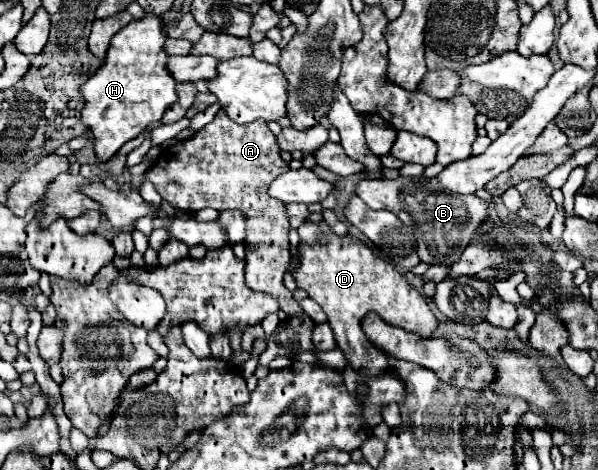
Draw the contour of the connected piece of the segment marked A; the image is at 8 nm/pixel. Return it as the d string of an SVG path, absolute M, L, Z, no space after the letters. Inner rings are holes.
M220 109L212 123L202 127L189 139L168 145L160 153L156 163L150 167L146 177L154 183L156 191L162 195L162 199L166 199L174 209L182 209L188 213L194 213L204 207L212 207L218 211L222 211L222 209L244 211L244 215L246 215L246 239L244 239L244 245L246 245L246 285L254 291L262 291L262 293L272 295L280 303L280 309L286 315L300 315L302 307L298 305L298 301L292 297L292 293L282 283L282 277L290 265L290 241L288 241L290 221L288 221L286 205L268 195L268 185L278 175L286 173L288 169L290 167L280 157L280 147L276 145L276 137L268 129L266 121L252 121L248 125L238 125L230 117L226 117L226 113Z

